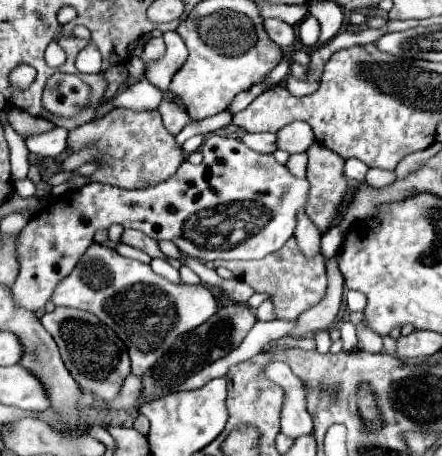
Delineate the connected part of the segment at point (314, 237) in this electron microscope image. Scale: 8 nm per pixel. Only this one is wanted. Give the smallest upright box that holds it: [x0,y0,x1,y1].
[294,211,320,257]

